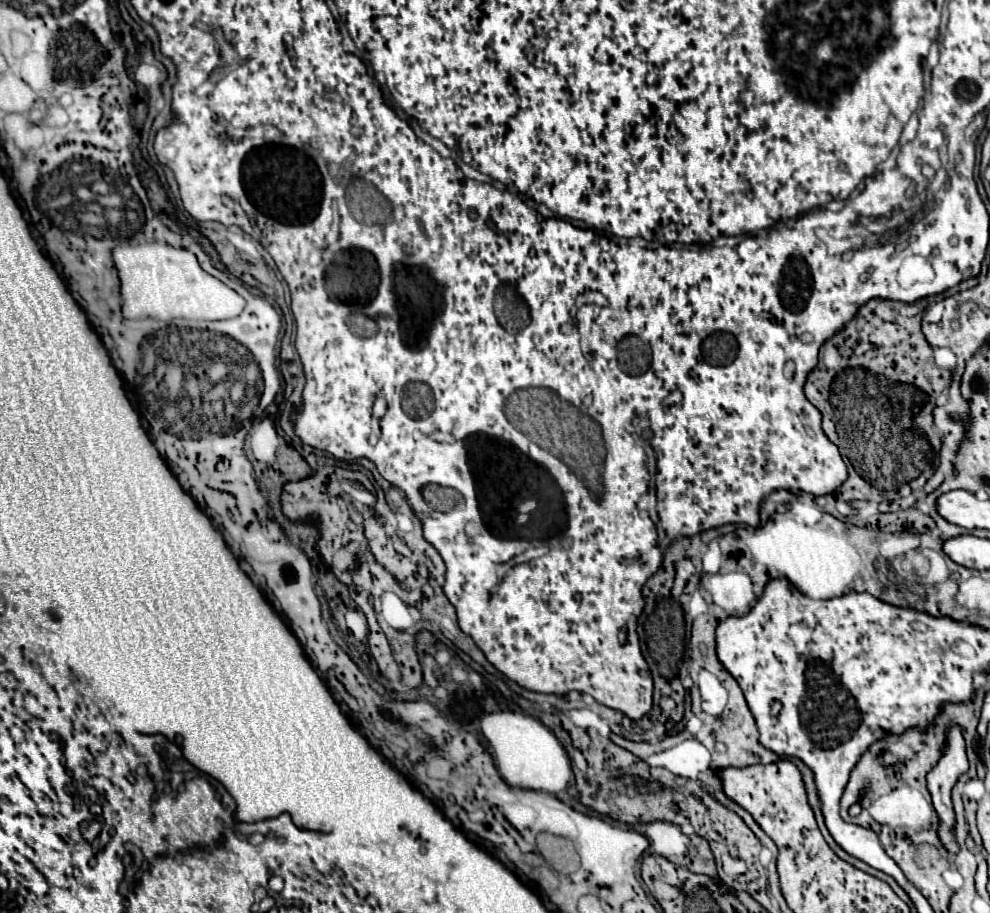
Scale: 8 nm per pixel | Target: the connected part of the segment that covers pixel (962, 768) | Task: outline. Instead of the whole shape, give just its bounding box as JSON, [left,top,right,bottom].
[927,728,969,854]

